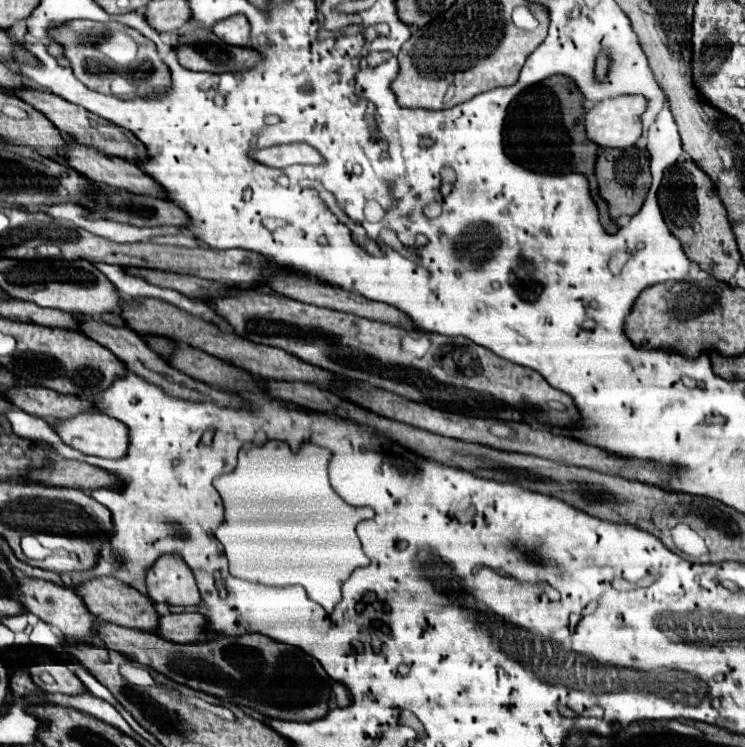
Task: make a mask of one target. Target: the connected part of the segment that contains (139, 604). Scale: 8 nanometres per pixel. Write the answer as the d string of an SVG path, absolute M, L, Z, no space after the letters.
M93 577L75 587L77 595L83 599L87 611L103 621L111 621L121 627L131 627L139 631L155 631L159 615L153 609L153 603L147 595L141 595L137 589L121 583L115 577Z

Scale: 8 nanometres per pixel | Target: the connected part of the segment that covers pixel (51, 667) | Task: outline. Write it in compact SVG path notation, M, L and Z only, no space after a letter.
M41 661L29 665L29 675L33 683L51 693L81 693L85 691L83 683L63 665L63 663L51 663L51 661Z

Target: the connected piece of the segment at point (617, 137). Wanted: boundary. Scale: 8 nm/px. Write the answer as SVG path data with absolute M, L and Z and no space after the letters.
M639 95L603 99L585 113L587 139L605 149L625 149L641 137L641 113L645 101Z

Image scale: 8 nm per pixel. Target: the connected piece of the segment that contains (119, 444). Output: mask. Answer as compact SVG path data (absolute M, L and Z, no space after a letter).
M79 413L67 419L55 419L53 429L69 447L103 459L121 459L127 455L127 427L101 413Z

